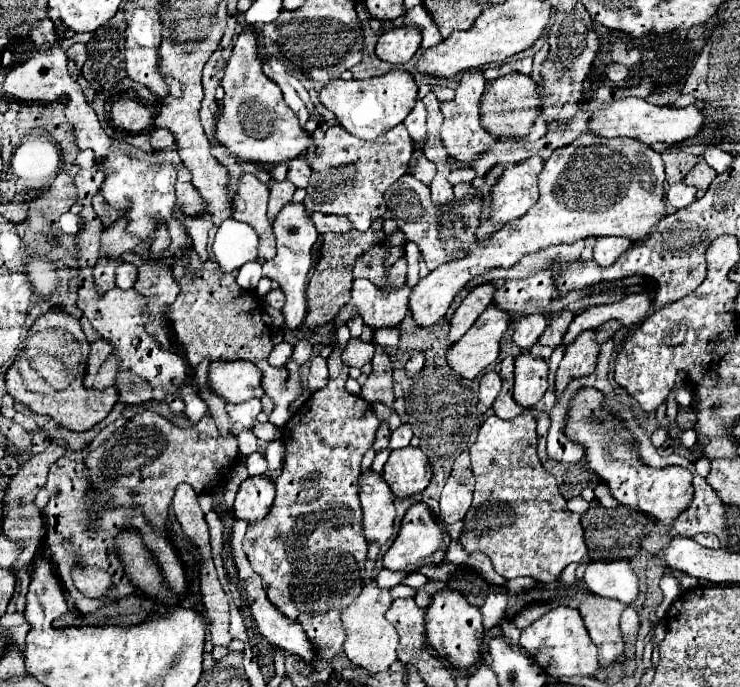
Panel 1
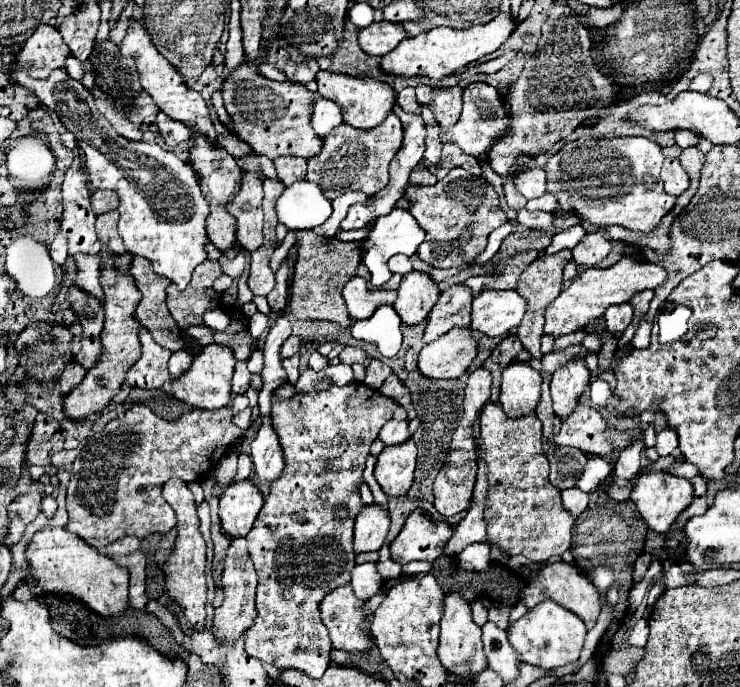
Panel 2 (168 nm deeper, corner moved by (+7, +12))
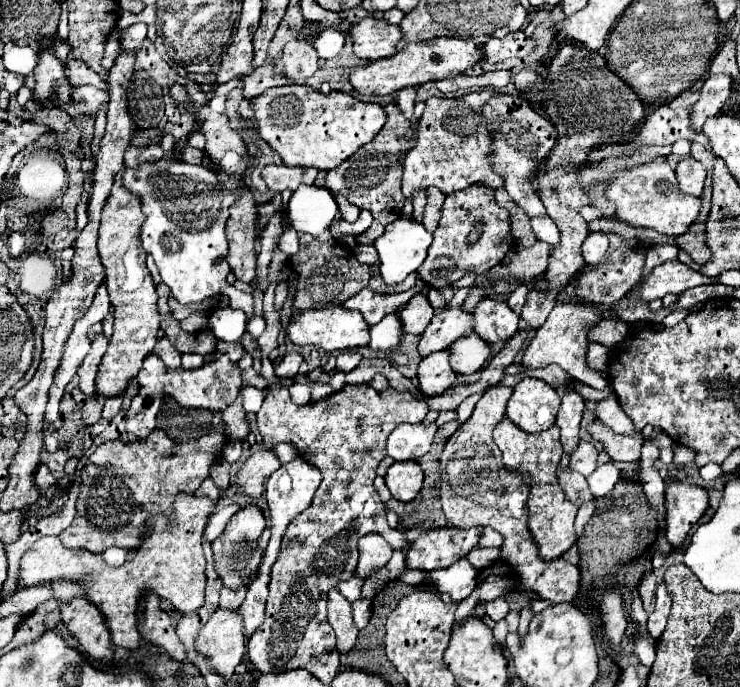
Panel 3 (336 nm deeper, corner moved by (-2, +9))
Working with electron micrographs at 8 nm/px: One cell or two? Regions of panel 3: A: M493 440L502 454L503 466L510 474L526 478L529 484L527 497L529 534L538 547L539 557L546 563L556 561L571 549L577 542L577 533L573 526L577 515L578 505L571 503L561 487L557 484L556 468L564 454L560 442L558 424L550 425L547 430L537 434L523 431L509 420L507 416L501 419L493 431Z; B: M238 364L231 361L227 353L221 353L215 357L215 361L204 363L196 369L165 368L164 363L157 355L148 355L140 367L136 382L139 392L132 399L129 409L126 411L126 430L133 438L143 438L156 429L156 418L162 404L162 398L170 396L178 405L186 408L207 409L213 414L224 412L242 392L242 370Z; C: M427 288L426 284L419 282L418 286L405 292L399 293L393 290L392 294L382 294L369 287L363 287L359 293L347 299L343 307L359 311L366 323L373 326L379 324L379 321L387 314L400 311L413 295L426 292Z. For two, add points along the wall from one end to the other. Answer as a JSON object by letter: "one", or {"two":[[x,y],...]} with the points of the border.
{"A":"one","B":"one","C":"one"}

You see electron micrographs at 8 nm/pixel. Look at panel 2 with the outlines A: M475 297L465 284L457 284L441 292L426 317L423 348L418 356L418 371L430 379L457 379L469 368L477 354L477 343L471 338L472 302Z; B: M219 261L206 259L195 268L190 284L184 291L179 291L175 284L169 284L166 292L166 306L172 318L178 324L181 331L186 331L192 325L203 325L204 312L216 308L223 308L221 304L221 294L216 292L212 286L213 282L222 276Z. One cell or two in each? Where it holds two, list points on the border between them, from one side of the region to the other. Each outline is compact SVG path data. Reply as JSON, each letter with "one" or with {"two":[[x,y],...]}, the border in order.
{"A":{"two":[[468,328],[453,328],[424,344]]},"B":"one"}

